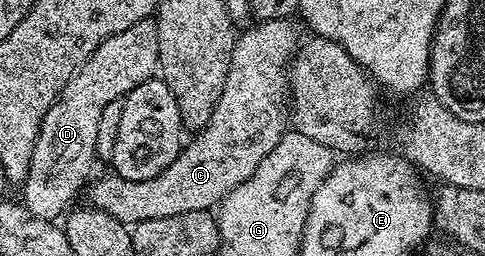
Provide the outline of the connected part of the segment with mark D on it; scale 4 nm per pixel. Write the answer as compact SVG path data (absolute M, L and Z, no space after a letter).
M153 20L136 23L136 27L128 27L128 31L120 31L96 51L78 68L77 73L67 85L64 91L58 96L57 101L44 115L40 135L36 139L36 147L32 151L32 163L28 167L28 175L20 186L22 192L21 200L30 213L31 217L39 217L41 220L53 222L61 218L71 208L74 196L87 188L91 180L90 172L94 169L94 161L98 157L96 147L96 131L100 128L100 114L104 107L112 103L112 99L123 99L127 93L131 93L140 83L151 80L159 72L158 51L157 51L157 27Z

